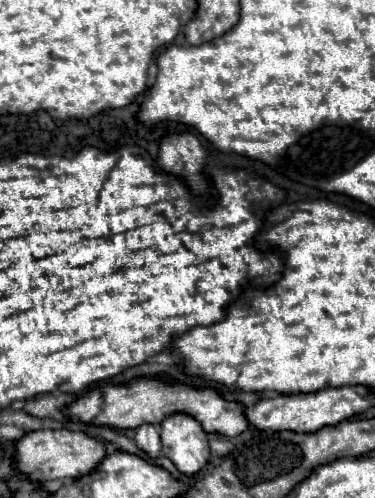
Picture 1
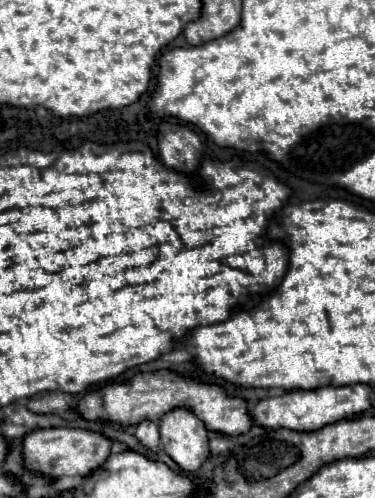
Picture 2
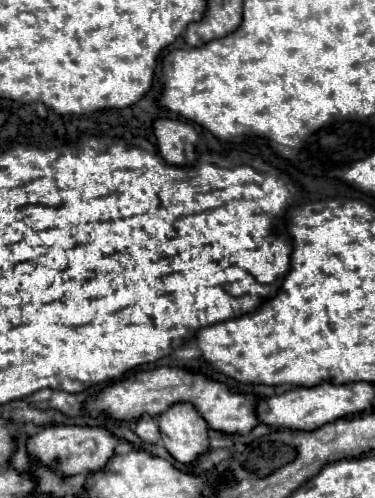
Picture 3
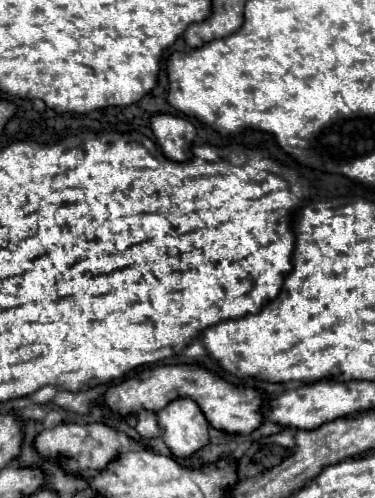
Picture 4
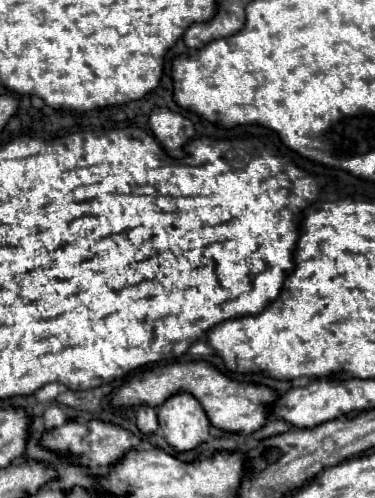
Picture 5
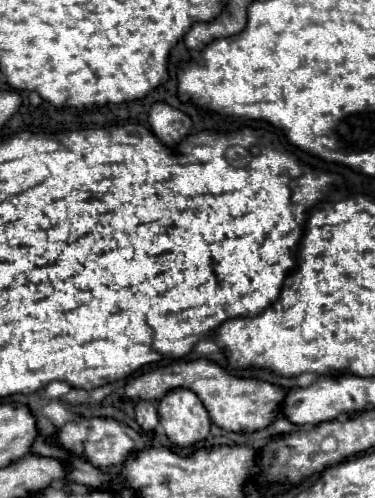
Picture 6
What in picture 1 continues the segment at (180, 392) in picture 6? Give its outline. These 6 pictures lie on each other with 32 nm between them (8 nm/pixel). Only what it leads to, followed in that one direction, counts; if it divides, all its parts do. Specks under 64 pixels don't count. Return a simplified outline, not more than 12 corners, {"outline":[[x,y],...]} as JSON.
{"outline":[[184,412],[160,424],[162,454],[182,474],[210,460],[208,434]]}

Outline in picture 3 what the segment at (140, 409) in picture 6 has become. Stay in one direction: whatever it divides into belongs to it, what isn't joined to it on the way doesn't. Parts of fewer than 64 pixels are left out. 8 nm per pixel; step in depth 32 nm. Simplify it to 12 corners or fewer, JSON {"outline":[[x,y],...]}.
{"outline":[[140,416],[136,434],[158,442],[160,430],[154,416]]}

